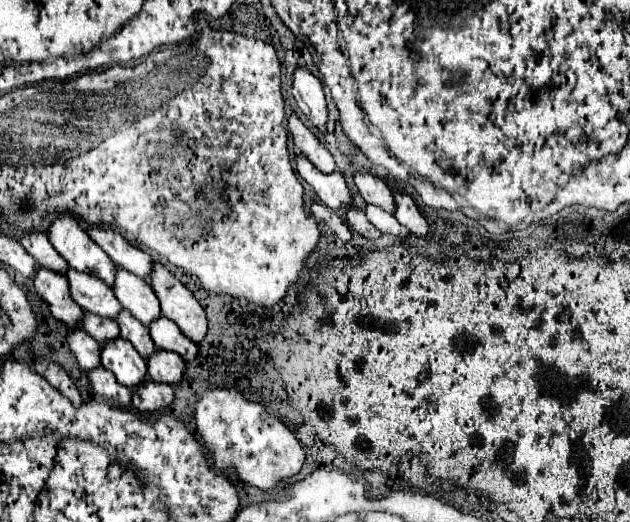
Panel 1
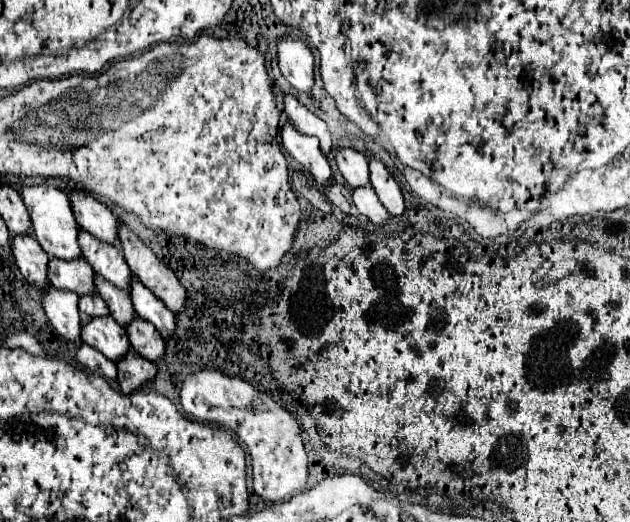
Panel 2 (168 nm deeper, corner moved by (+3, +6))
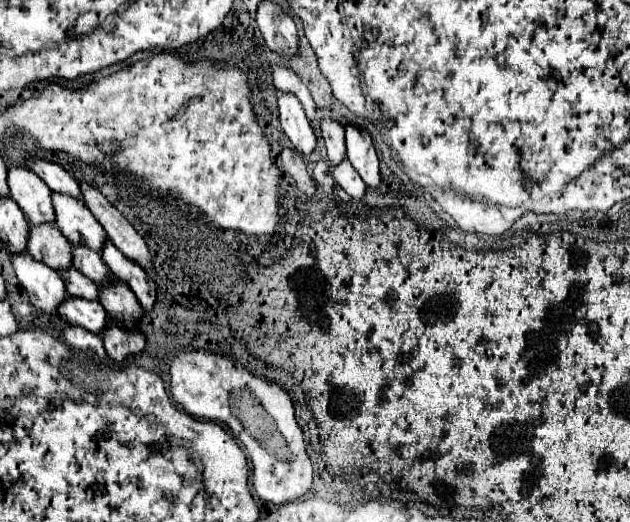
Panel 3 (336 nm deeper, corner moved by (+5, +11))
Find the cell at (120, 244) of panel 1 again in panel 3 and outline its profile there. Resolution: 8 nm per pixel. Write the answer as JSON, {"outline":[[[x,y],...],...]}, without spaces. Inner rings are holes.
{"outline":[[[30,159],[30,169],[42,177],[42,181],[46,181],[46,185],[54,191],[54,193],[62,193],[62,195],[72,195],[74,199],[82,199],[82,191],[78,181],[60,165],[52,163],[52,161],[44,161],[44,159]]]}

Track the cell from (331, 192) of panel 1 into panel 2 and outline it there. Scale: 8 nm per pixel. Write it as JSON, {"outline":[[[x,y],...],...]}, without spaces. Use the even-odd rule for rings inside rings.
{"outline":[[[286,122],[282,128],[282,146],[298,164],[302,164],[316,178],[318,184],[324,186],[332,182],[332,170],[320,150],[320,142],[316,136],[300,134],[292,126],[292,122]]]}

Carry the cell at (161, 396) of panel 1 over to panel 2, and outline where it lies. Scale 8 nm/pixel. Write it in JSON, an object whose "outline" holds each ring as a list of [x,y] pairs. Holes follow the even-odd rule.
{"outline":[[[128,350],[128,354],[120,358],[116,366],[118,366],[118,384],[124,394],[130,394],[132,390],[136,390],[138,386],[156,376],[156,364],[136,356],[134,350]]]}

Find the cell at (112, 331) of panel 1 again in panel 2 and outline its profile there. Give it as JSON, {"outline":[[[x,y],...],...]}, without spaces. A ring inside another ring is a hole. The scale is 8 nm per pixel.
{"outline":[[[84,294],[78,300],[78,308],[80,314],[84,314],[86,318],[96,318],[96,316],[108,316],[108,304],[98,296],[98,294]]]}

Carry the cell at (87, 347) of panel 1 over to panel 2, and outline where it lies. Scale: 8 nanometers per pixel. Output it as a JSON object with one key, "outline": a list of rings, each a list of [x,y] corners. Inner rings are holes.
{"outline":[[[48,286],[42,292],[42,306],[60,336],[80,346],[80,314],[78,314],[78,296],[70,290],[56,290]]]}

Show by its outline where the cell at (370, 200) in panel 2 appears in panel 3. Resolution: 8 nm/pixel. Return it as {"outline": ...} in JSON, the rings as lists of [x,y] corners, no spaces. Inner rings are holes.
{"outline":[[[342,161],[342,165],[332,167],[332,177],[336,183],[352,197],[352,199],[362,199],[366,195],[366,183],[358,177],[358,171],[348,163]]]}

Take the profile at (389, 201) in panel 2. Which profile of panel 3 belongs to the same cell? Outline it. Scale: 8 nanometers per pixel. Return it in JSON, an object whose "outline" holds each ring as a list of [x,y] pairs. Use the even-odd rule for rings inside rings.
{"outline":[[[348,125],[346,127],[346,149],[348,149],[348,161],[360,173],[362,181],[368,187],[380,187],[382,177],[378,169],[378,157],[376,157],[376,149],[374,149],[374,143],[368,131]]]}

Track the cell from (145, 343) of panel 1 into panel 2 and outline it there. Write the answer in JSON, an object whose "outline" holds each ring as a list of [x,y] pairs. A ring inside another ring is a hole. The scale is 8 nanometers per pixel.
{"outline":[[[94,274],[94,282],[96,282],[96,292],[104,298],[104,302],[110,308],[112,318],[120,324],[126,326],[132,318],[134,318],[134,310],[132,310],[132,302],[130,302],[130,294],[126,290],[120,290],[118,286],[112,286],[110,282],[106,282],[104,278]]]}

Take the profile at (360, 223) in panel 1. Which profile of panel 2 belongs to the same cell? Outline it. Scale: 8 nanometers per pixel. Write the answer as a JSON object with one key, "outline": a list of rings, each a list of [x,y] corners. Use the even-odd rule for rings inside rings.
{"outline":[[[332,182],[330,188],[324,188],[324,194],[328,194],[328,202],[332,202],[334,206],[338,206],[342,212],[346,214],[358,214],[354,208],[354,202],[350,198],[350,190],[338,182]]]}

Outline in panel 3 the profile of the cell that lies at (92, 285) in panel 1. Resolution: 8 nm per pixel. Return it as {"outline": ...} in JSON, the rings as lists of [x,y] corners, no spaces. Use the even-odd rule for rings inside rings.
{"outline":[[[30,225],[30,241],[28,241],[28,253],[52,267],[54,271],[66,271],[72,267],[72,245],[66,241],[66,237],[52,225],[40,225],[34,229]]]}

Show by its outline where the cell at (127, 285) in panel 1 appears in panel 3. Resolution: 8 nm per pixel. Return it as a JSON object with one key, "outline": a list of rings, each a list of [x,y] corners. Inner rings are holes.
{"outline":[[[52,193],[54,207],[58,213],[58,229],[72,245],[86,245],[96,253],[102,253],[106,245],[106,231],[94,219],[90,209],[82,201],[74,201],[72,197],[62,197],[60,193]]]}

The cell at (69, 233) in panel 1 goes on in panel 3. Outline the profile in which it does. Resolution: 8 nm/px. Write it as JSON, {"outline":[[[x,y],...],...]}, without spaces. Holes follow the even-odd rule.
{"outline":[[[10,167],[8,185],[10,197],[18,203],[32,225],[56,225],[52,191],[40,177],[36,177],[34,171],[28,171],[24,167]]]}

